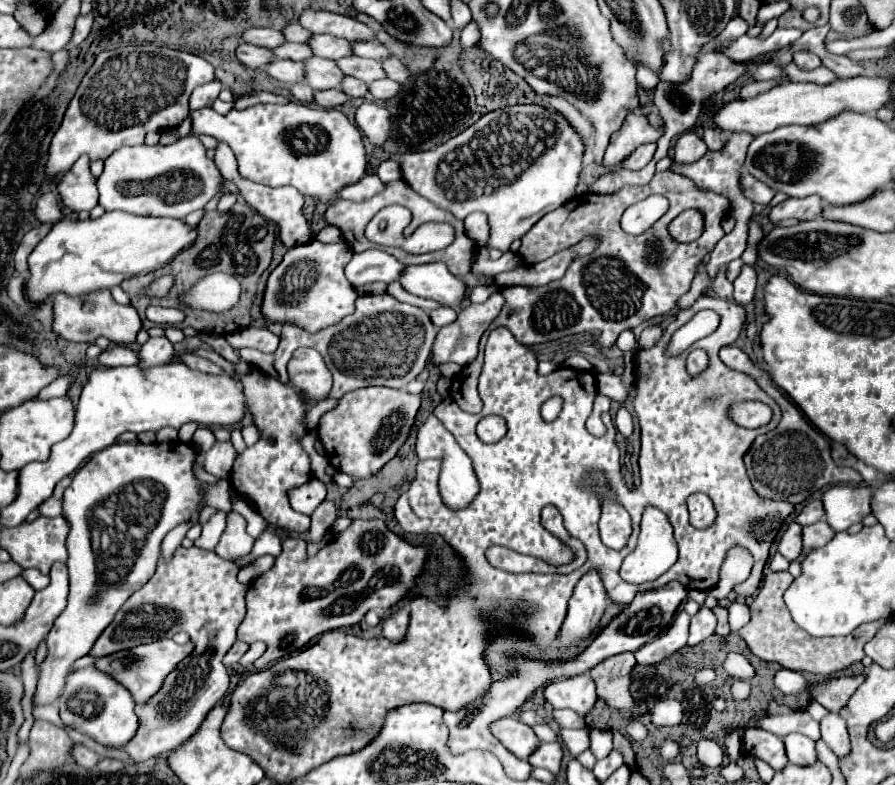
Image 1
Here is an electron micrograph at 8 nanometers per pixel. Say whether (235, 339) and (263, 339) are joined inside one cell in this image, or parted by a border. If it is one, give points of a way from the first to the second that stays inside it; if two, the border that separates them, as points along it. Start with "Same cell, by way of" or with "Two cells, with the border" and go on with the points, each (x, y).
Same cell, by way of (237, 340), (256, 336)

